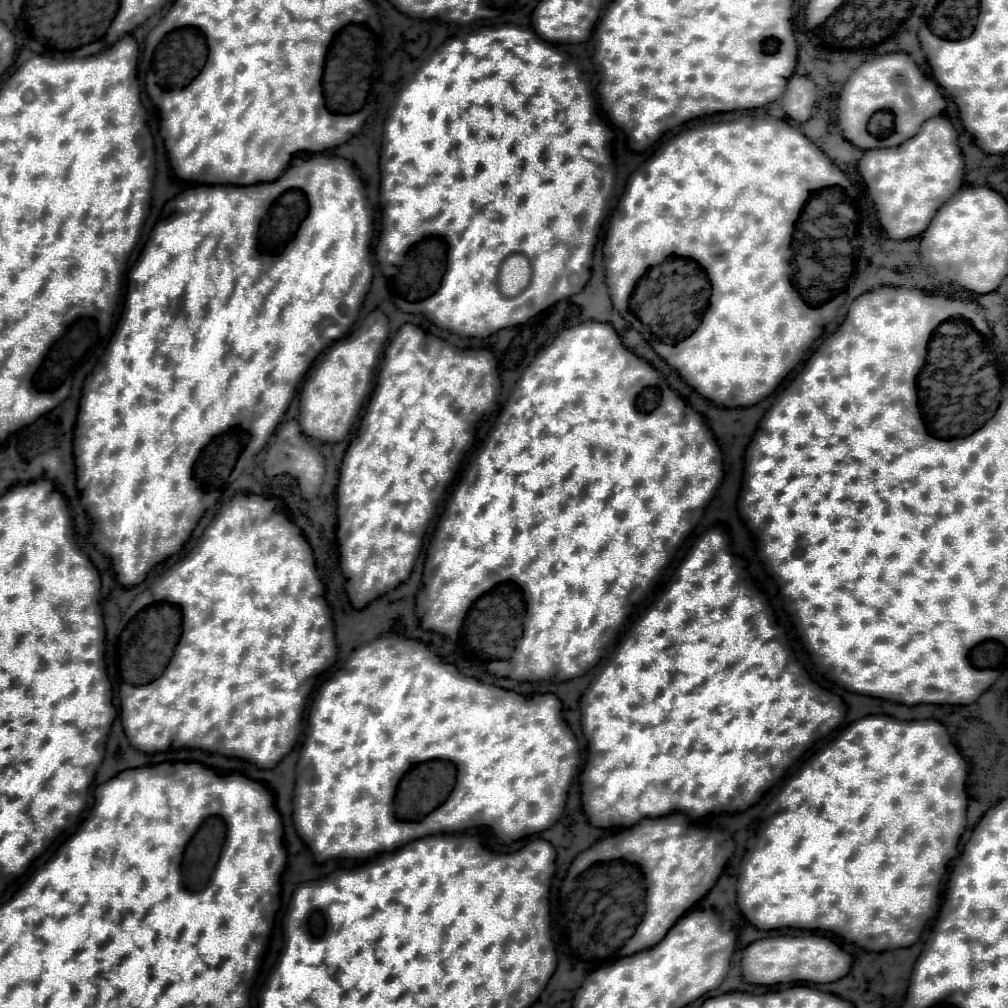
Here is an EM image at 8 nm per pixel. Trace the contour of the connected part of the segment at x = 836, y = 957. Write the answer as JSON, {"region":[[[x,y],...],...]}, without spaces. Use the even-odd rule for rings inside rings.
{"region":[[[777,936],[763,938],[749,944],[743,952],[741,972],[743,980],[755,986],[773,986],[789,982],[813,982],[829,984],[843,978],[851,968],[851,956],[839,948],[833,940],[825,936]],[[769,942],[769,944],[767,944]]]}

